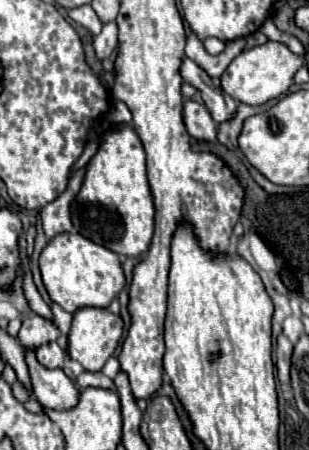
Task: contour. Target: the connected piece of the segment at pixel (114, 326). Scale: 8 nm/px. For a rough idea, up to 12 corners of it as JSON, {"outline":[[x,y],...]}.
{"outline":[[107,308],[73,314],[67,354],[99,372],[123,322]]}

